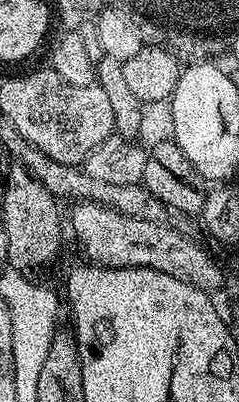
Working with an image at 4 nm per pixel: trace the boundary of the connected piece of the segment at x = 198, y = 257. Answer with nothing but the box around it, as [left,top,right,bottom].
[68,201,222,292]

